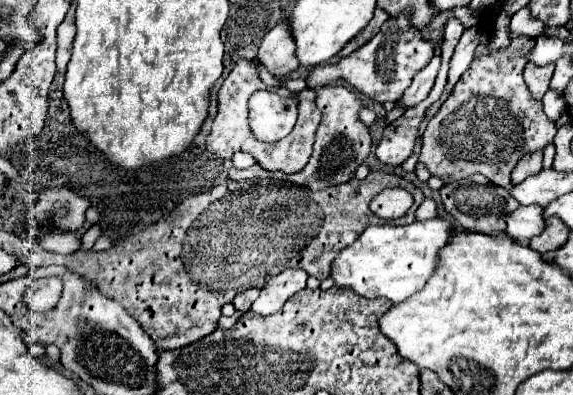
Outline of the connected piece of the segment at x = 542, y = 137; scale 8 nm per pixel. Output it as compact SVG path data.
M511 34L511 48L497 52L487 52L487 42L489 36L483 38L469 70L459 78L451 96L423 132L419 162L445 184L479 172L493 184L509 188L509 174L515 164L523 156L553 144L557 132L555 124L545 116L543 104L533 100L521 76L527 64L525 52L533 48L533 38Z

